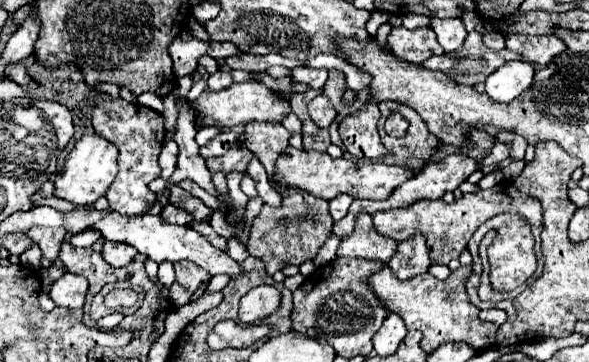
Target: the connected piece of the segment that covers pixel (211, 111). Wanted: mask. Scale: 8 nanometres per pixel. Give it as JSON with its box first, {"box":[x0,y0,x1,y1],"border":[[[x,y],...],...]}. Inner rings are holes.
{"box":[191,81,291,127],"border":[[[247,81],[247,83],[233,83],[227,89],[221,91],[209,91],[205,89],[193,103],[191,109],[195,113],[195,125],[209,127],[233,127],[239,123],[251,123],[251,121],[269,121],[269,123],[281,123],[283,117],[291,111],[289,101],[279,99],[269,87],[265,87],[259,81]]]}

